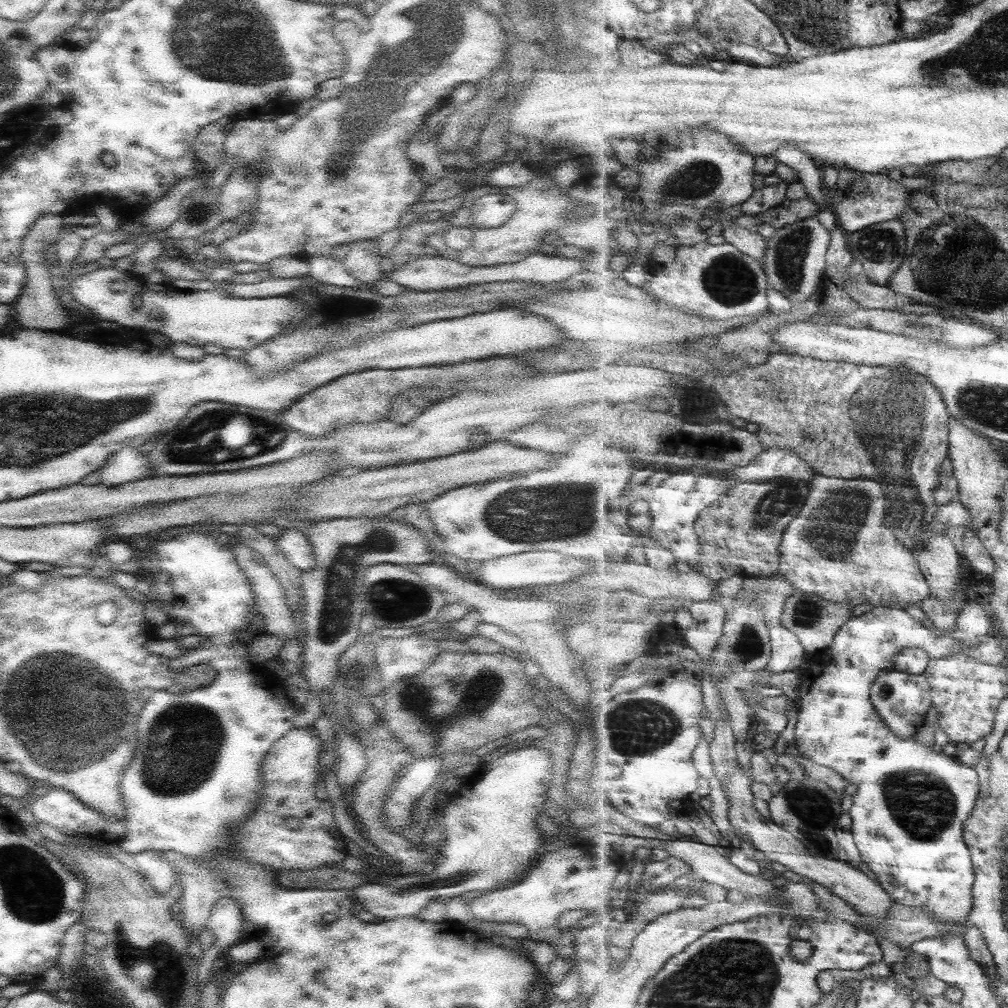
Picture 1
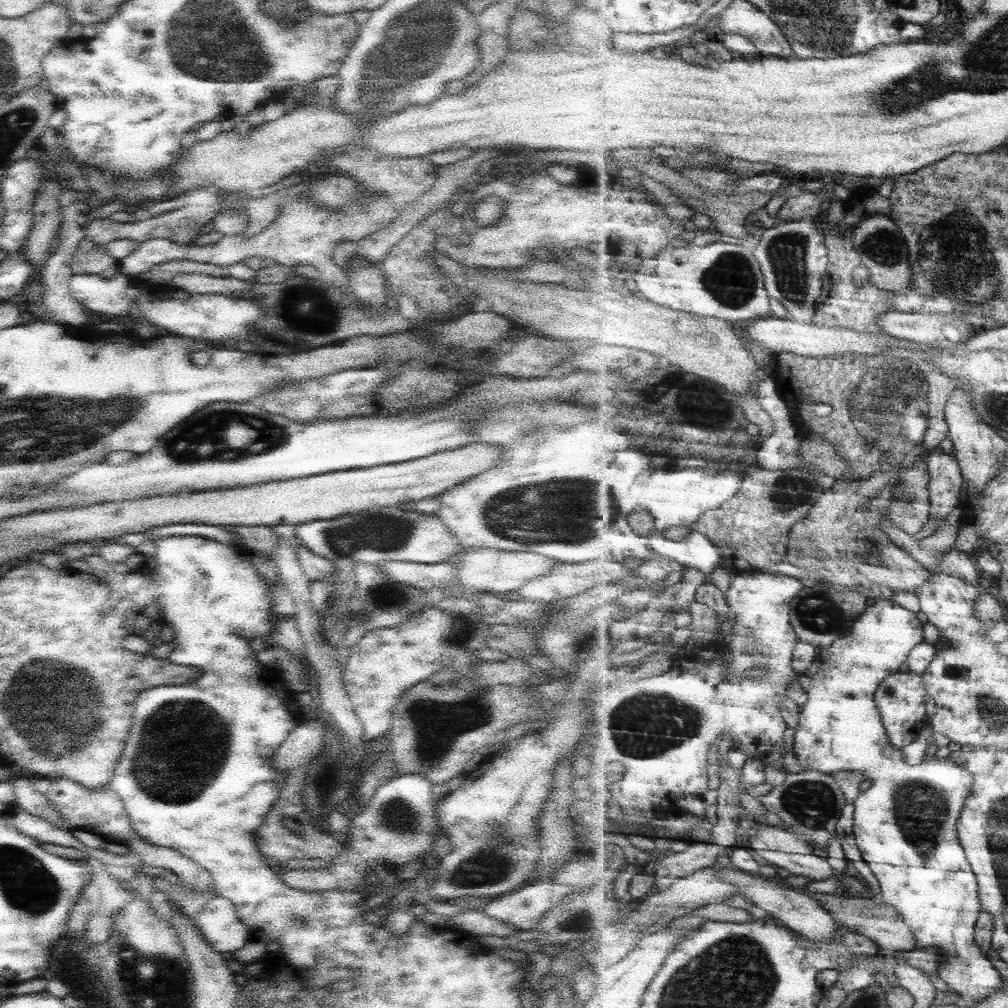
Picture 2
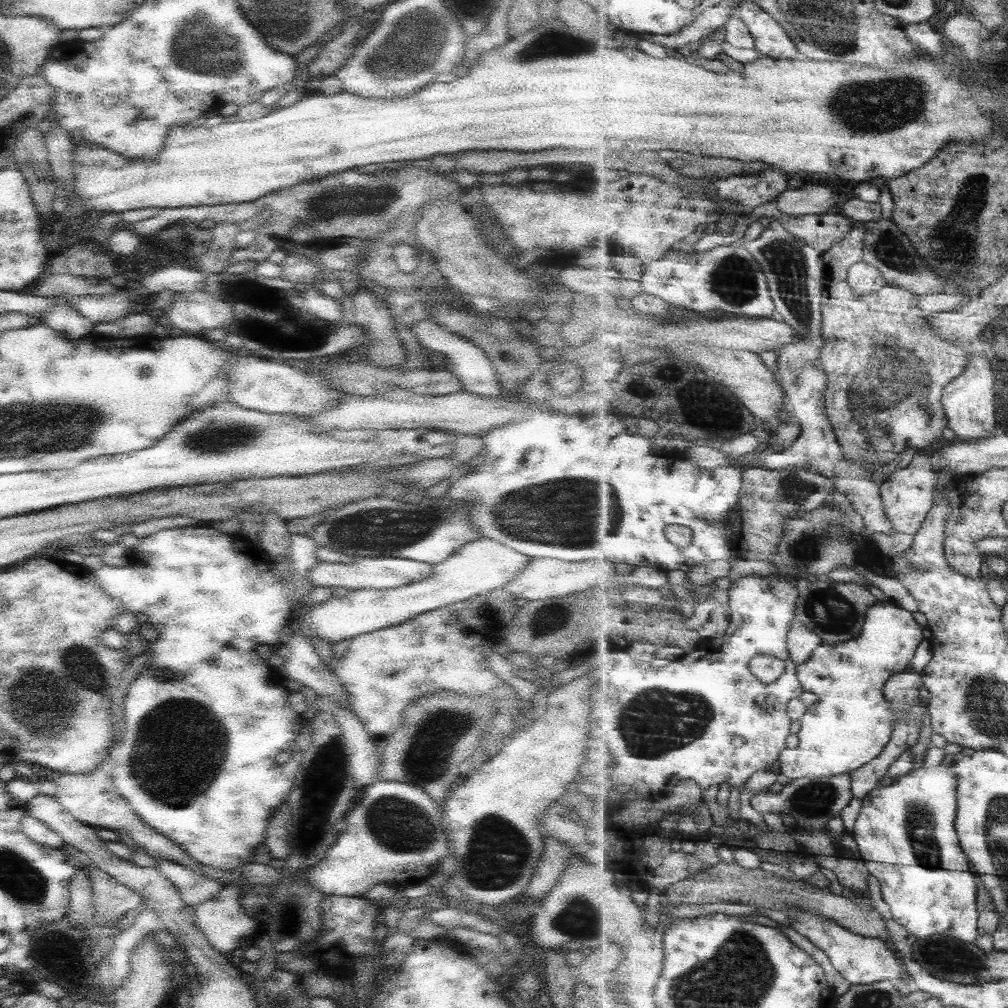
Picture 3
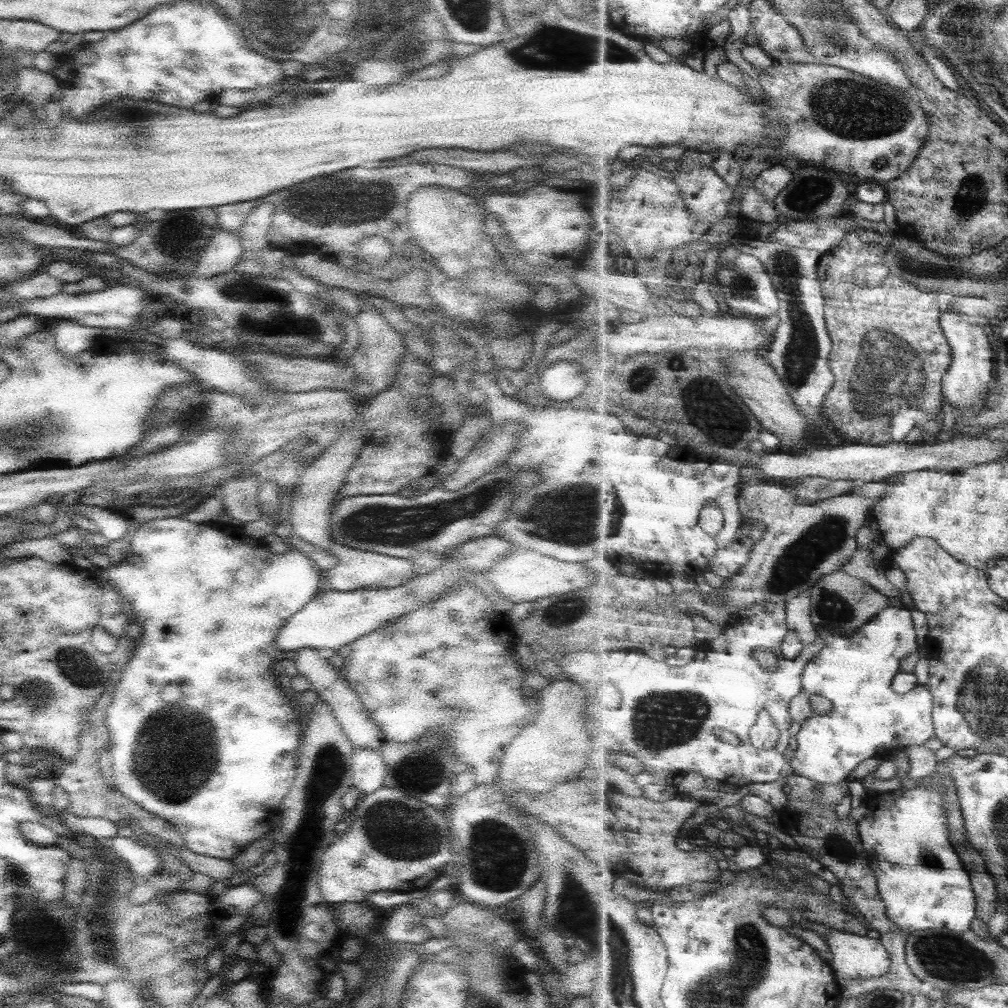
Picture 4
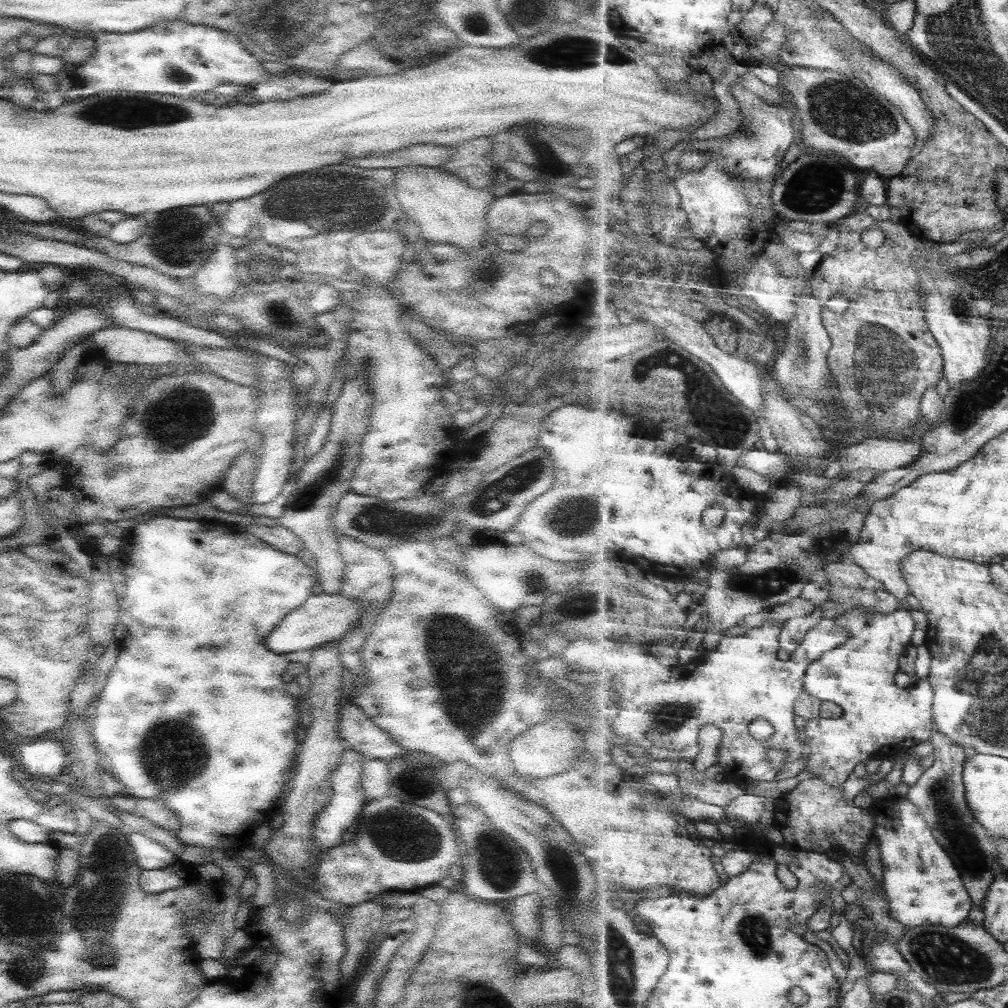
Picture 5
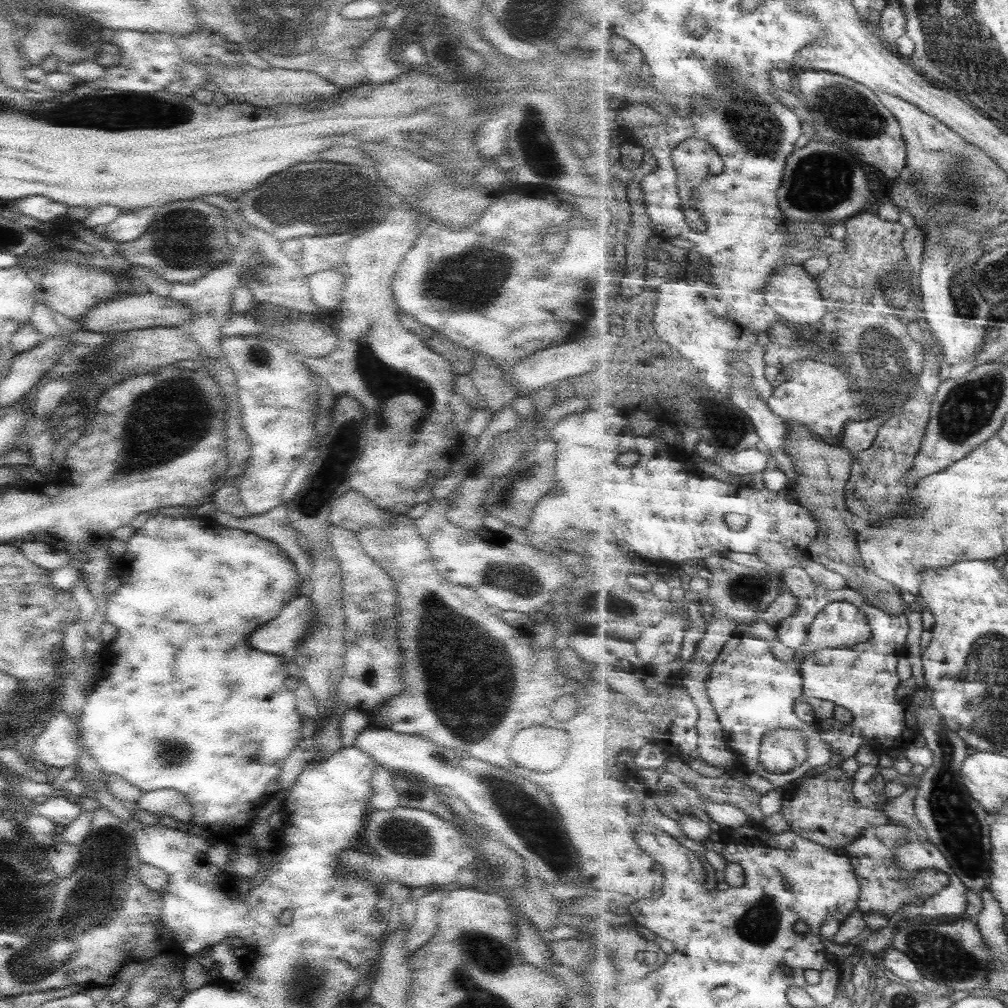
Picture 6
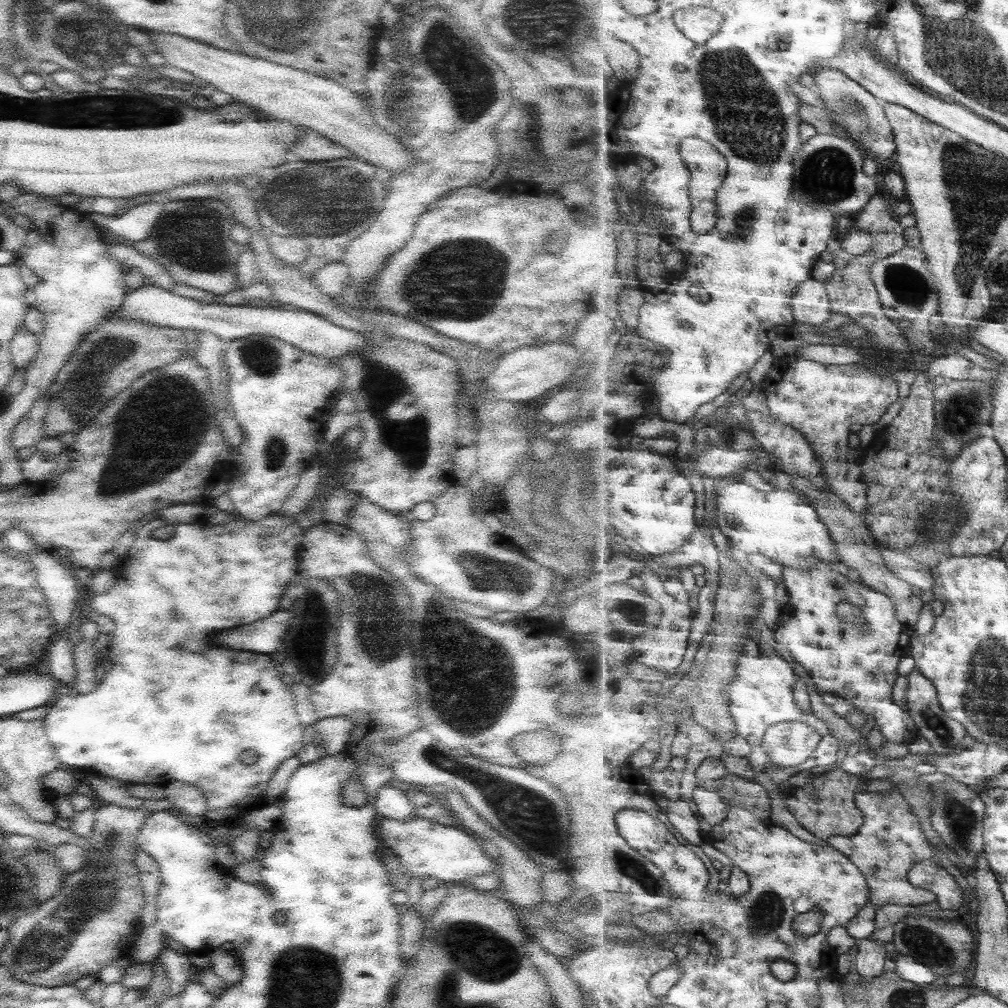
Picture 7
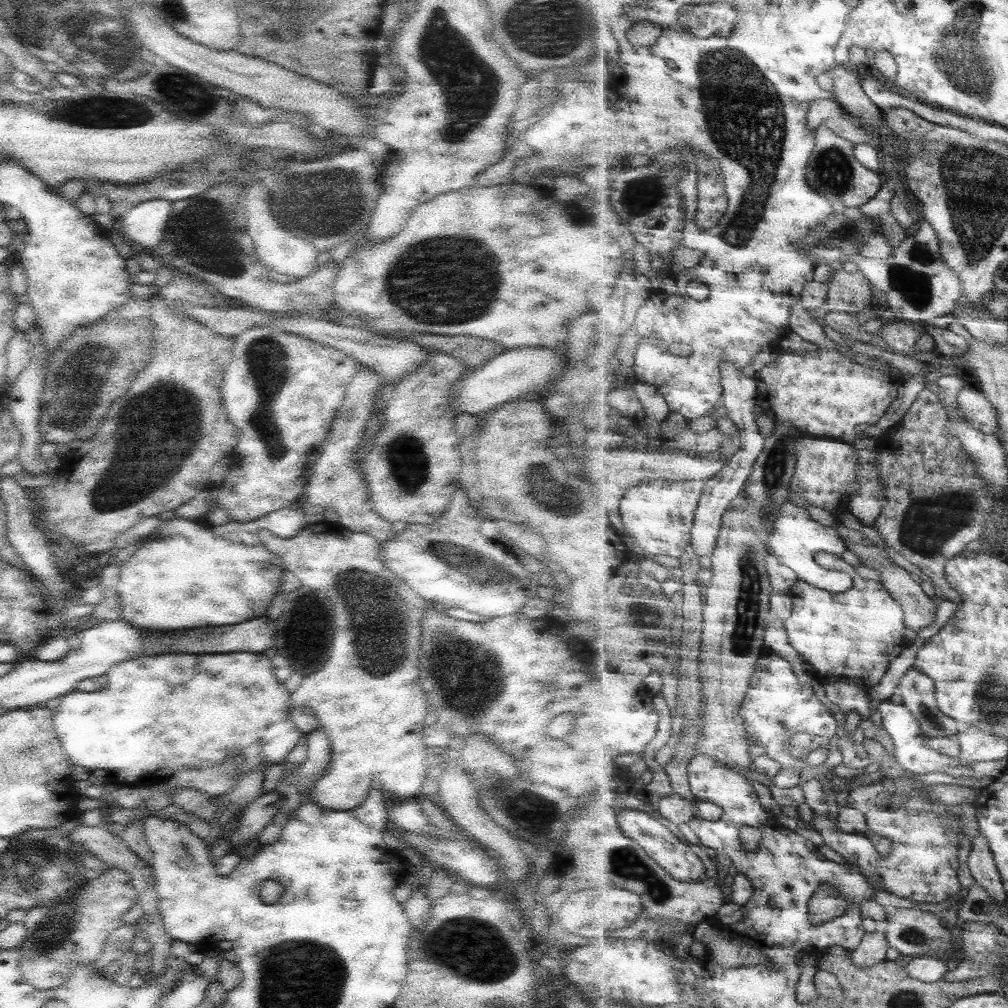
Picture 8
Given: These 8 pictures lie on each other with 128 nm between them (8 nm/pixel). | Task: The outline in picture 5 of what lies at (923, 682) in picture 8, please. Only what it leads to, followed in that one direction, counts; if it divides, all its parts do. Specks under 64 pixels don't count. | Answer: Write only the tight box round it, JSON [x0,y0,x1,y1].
[905,730,998,909]

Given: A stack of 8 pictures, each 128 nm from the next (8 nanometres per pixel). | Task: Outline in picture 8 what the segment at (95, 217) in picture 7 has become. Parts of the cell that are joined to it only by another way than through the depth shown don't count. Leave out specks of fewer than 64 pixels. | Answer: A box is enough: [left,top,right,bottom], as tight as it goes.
[119,200,171,250]

